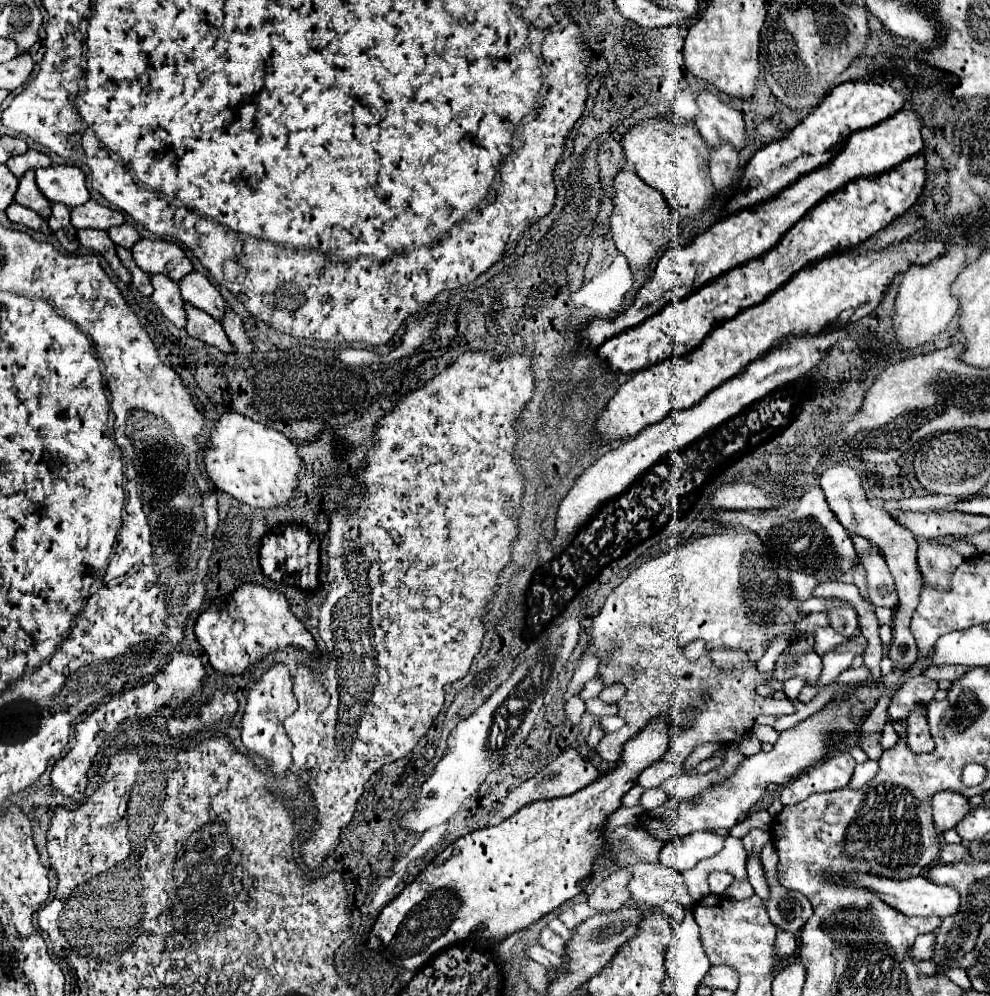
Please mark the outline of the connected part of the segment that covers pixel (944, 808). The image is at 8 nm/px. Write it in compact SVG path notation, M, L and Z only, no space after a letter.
M937 792L933 796L933 822L937 832L955 828L955 824L969 812L969 800L957 792Z

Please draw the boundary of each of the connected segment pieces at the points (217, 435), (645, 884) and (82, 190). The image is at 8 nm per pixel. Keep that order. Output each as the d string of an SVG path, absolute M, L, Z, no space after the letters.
M229 412L223 414L211 430L211 448L205 452L205 468L219 490L251 508L273 510L287 506L295 498L303 460L297 452L297 444L291 444L281 432L253 422L247 416Z
M635 864L633 878L629 880L631 900L643 906L661 906L667 900L679 902L685 908L693 906L685 880L673 868L663 864Z
M67 164L47 166L47 168L37 168L35 174L37 174L39 190L51 204L61 202L73 208L89 200L85 174L77 166L67 166Z

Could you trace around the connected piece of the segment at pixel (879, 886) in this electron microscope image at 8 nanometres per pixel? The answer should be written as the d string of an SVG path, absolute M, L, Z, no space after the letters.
M851 874L849 882L857 884L857 886L865 886L867 890L875 892L883 902L887 902L889 906L897 908L899 912L903 912L907 916L939 916L943 920L947 916L955 916L955 912L959 912L959 904L961 904L961 896L959 896L959 892L955 892L955 888L937 886L923 876L909 878L909 880L889 880L889 878L881 878L881 876L873 876L873 874Z

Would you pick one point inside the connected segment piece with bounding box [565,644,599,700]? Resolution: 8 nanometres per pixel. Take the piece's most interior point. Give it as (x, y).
(587, 668)

